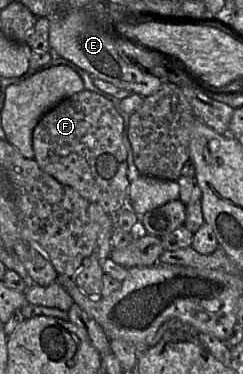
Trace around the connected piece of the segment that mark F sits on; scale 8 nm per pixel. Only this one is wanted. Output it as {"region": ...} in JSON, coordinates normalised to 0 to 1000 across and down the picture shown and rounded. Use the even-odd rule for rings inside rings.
{"region":[[[346,238],[267,262],[169,313],[132,361],[140,428],[185,463],[477,580],[527,548],[535,495],[506,345],[510,321],[465,275]]]}

